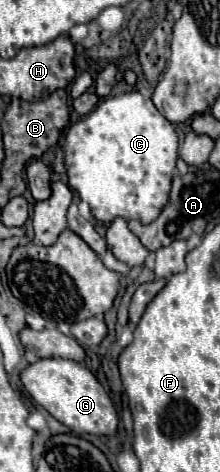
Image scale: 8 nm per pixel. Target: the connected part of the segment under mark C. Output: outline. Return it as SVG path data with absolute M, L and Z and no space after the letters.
M129 91L109 99L101 99L99 105L79 123L71 125L65 135L65 165L69 185L89 203L91 213L97 221L111 221L115 217L141 219L143 223L153 221L161 207L167 203L167 193L177 161L179 139L175 127L157 111L153 101L139 91Z

